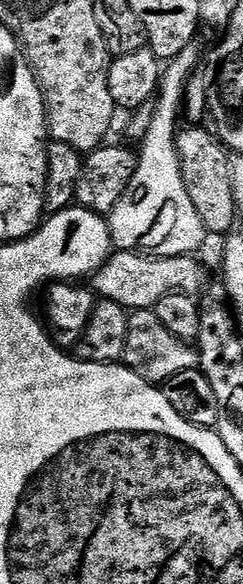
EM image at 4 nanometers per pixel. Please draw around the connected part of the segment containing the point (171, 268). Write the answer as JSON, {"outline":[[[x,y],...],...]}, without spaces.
{"outline":[[[115,250],[90,277],[89,287],[96,297],[117,302],[128,310],[151,310],[166,296],[204,291],[203,268],[195,259],[194,255],[145,256],[142,252]]]}

